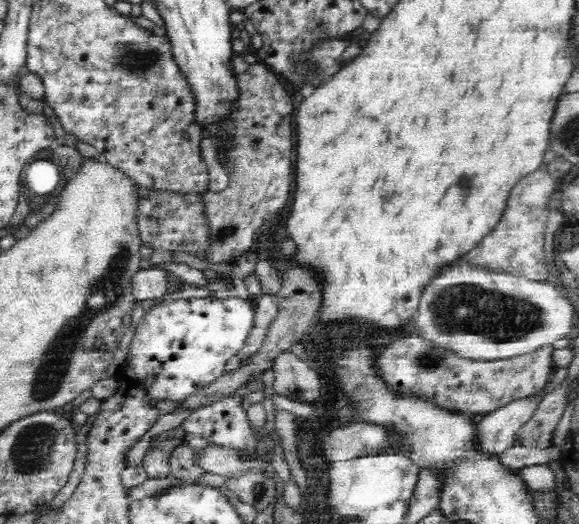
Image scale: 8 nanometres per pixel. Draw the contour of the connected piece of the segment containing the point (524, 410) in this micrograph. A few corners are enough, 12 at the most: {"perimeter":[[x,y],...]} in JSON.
{"perimeter":[[542,398],[517,399],[477,424],[479,449],[516,443]]}

